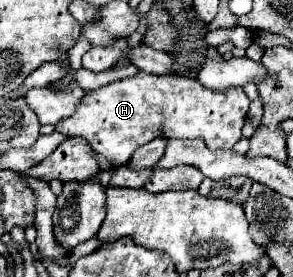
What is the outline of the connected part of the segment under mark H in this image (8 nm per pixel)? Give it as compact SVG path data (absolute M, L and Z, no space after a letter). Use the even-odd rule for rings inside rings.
M140 72L138 76L124 78L88 92L76 106L76 112L56 124L56 132L62 132L64 136L82 136L98 154L106 156L110 164L124 166L138 146L162 136L164 138L202 138L210 150L218 150L218 148L228 150L242 138L242 126L246 120L248 104L250 100L242 88L232 88L232 92L212 92L204 88L196 78L186 78L176 74L152 76L152 74Z

